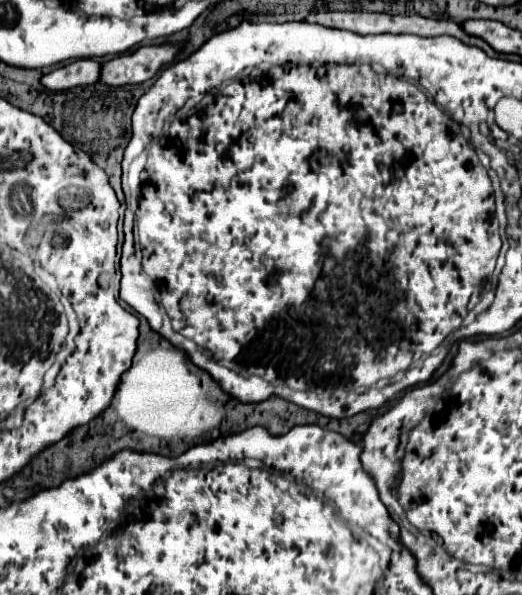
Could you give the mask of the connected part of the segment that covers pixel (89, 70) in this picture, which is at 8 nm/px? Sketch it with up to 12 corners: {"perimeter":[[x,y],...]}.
{"perimeter":[[74,61],[40,79],[50,91],[96,83],[100,63]]}

